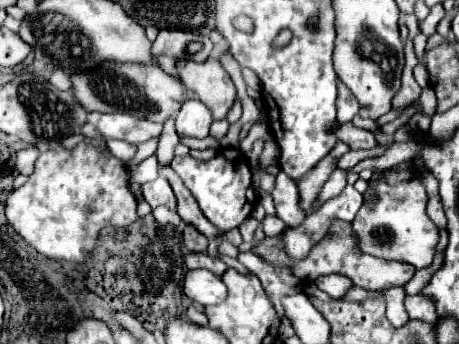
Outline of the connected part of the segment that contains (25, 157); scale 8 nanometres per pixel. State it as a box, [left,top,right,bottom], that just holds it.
[16,147,38,176]

